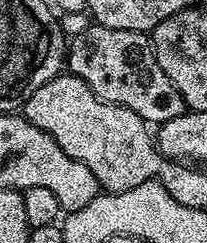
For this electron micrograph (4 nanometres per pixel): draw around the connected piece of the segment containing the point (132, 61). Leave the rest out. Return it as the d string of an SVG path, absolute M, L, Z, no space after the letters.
M93 23L71 37L66 48L66 68L86 82L98 99L134 111L149 125L165 124L186 111L178 86L174 86L174 82L166 78L166 70L158 66L149 33L114 30Z

